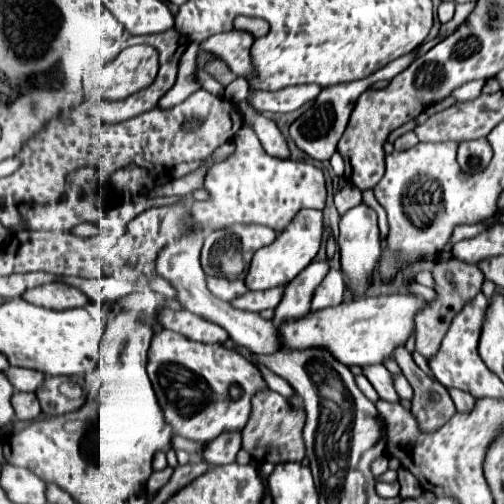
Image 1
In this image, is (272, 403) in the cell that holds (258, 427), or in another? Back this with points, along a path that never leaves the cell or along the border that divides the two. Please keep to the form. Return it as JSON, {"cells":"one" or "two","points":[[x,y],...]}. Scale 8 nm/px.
{"cells":"one","points":[[268,415]]}

